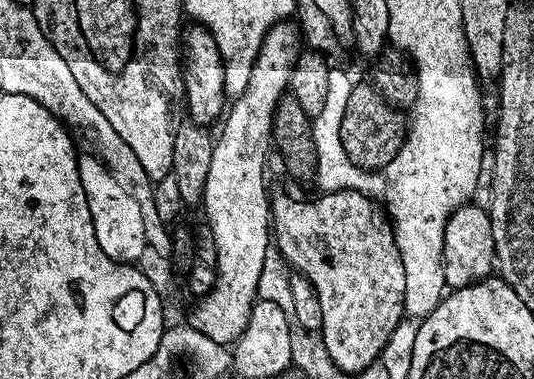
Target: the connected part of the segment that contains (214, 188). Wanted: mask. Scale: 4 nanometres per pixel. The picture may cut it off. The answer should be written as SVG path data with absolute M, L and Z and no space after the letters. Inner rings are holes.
M284 20L269 28L253 64L252 77L244 92L234 100L237 102L228 106L223 117L225 126L222 127L221 134L216 134L213 143L211 171L207 175L203 210L205 209L205 221L213 233L214 245L217 248L217 282L209 294L196 302L197 310L187 321L203 335L207 335L208 339L224 346L232 346L239 339L239 335L243 335L251 319L253 307L259 300L259 279L263 275L263 263L271 252L271 193L265 190L265 164L269 161L269 149L271 153L273 116L277 113L277 102L286 96L290 88L289 80L302 49L303 37L296 24Z

